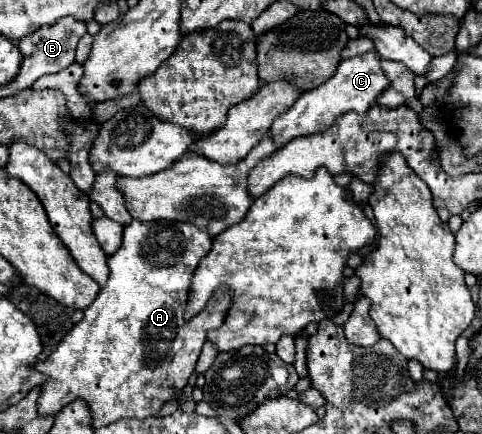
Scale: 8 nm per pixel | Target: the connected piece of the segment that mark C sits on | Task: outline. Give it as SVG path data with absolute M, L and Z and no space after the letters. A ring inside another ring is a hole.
M367 52L349 60L343 60L335 72L333 78L329 78L325 84L317 86L315 90L309 92L301 92L301 96L297 98L297 102L281 116L275 118L269 136L275 138L273 142L277 142L277 148L281 148L283 144L291 142L297 136L307 136L307 134L315 134L315 132L325 132L337 116L345 114L345 112L367 112L369 106L377 100L377 96L389 86L387 76L383 74L383 70L379 68L379 56L375 52Z

